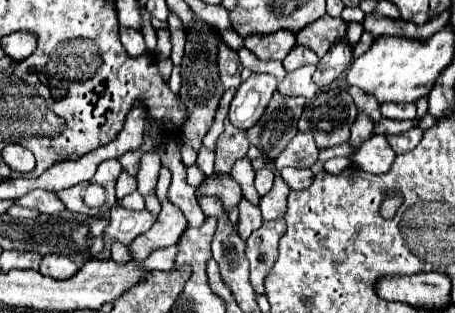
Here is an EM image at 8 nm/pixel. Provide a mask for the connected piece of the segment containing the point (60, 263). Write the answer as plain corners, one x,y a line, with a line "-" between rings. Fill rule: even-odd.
57,254
43,256
41,266
39,266
39,272
43,276
51,276
51,278
59,278
59,280
73,276
77,270
79,270
79,266
73,260
65,258
65,256
57,256

